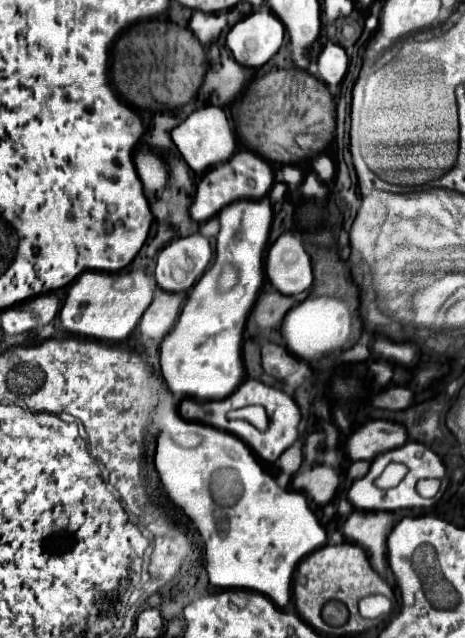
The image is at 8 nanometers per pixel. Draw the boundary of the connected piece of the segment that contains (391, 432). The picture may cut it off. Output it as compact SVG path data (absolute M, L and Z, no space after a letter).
M370 420L350 434L346 440L346 454L352 462L356 460L372 460L382 452L400 448L406 444L408 436L404 426L388 422L388 420Z

